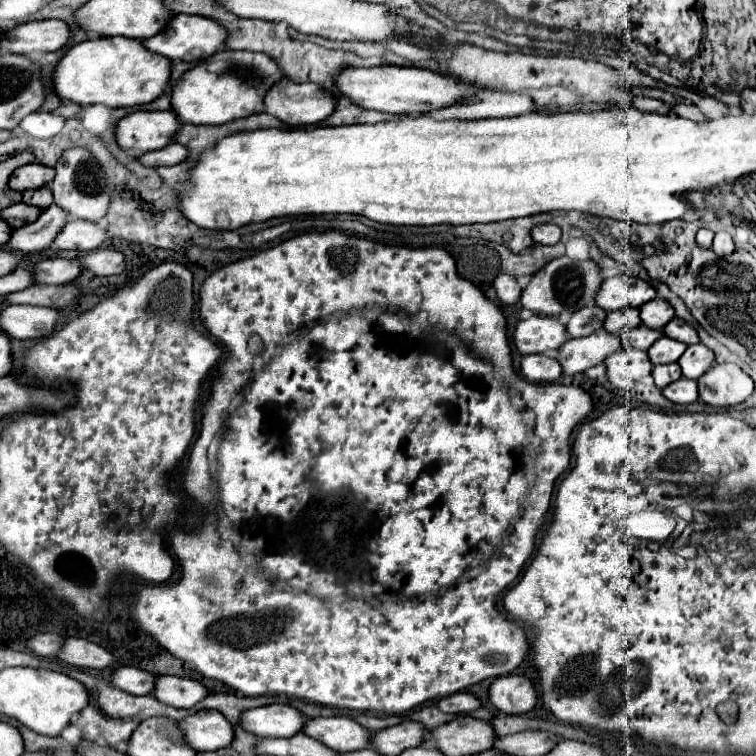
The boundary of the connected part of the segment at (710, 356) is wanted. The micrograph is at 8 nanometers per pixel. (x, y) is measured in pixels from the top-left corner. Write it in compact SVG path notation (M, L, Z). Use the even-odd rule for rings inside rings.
M703 344L687 346L687 350L679 360L679 366L683 368L683 376L693 380L701 378L701 374L705 374L713 364L715 364L715 354Z

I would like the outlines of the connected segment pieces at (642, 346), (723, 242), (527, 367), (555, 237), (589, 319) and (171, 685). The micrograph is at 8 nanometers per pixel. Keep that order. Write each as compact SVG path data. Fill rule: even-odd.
M637 326L633 330L621 330L619 338L621 338L621 346L631 346L637 350L649 350L649 346L661 336L661 332L657 330L649 330L647 326Z
M717 232L717 234L715 234L715 240L713 240L713 246L711 246L711 250L713 250L715 254L721 254L721 256L727 256L727 254L731 254L731 252L735 250L731 236L729 236L727 232Z
M543 354L523 356L521 372L529 382L555 382L563 374L561 364L553 358L543 356Z
M541 224L531 230L537 244L557 244L561 240L561 228L557 224Z
M599 306L581 308L581 310L577 310L577 312L571 316L571 320L569 320L569 324L567 324L567 332L569 332L573 338L593 334L595 330L603 328L605 316L607 316L607 312L601 310Z
M159 676L155 690L155 698L159 698L165 704L171 704L175 708L193 708L201 698L209 694L209 690L191 678L179 678L179 676Z

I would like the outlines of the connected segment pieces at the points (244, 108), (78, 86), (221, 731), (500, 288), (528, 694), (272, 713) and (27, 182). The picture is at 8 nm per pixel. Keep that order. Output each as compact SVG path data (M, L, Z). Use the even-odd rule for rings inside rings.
M223 50L183 74L181 82L173 86L171 104L183 124L221 126L237 118L261 114L265 110L265 94L281 80L285 80L281 66L277 66L277 62L267 54Z
M125 36L97 38L75 44L57 64L53 74L55 90L61 98L73 100L79 106L105 104L109 108L131 108L151 104L165 94L171 78L171 66L167 58L149 54L139 40Z
M217 710L197 712L191 718L181 720L179 726L189 740L189 746L193 746L197 752L227 748L235 738L233 726Z
M501 272L495 278L495 290L503 304L515 304L521 296L521 286L517 284L517 280L513 280L513 276L509 276L505 272Z
M509 674L491 684L489 700L505 714L525 714L537 704L537 690L527 676Z
M271 704L241 714L241 726L259 738L291 738L309 718L293 706Z
M25 164L25 166L19 166L11 178L9 178L9 188L13 190L27 190L27 188L41 188L45 186L47 182L51 182L55 176L55 168L49 168L49 166L43 166L43 164Z

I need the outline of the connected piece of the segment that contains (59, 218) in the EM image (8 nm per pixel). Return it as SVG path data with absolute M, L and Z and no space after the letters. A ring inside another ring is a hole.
M53 204L33 224L13 230L7 246L11 250L21 250L21 252L35 252L35 250L49 248L67 220L69 220L69 214L65 214L65 210Z

